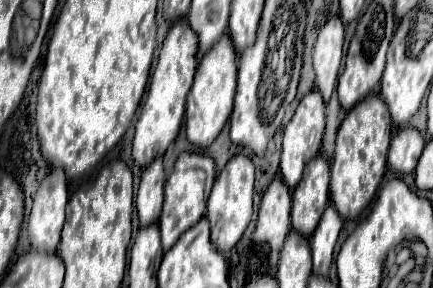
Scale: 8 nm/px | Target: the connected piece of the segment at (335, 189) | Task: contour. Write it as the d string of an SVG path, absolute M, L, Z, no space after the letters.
M369 95L343 119L335 155L331 163L331 201L343 219L355 219L375 197L387 165L387 149L391 139L391 117L379 95Z

